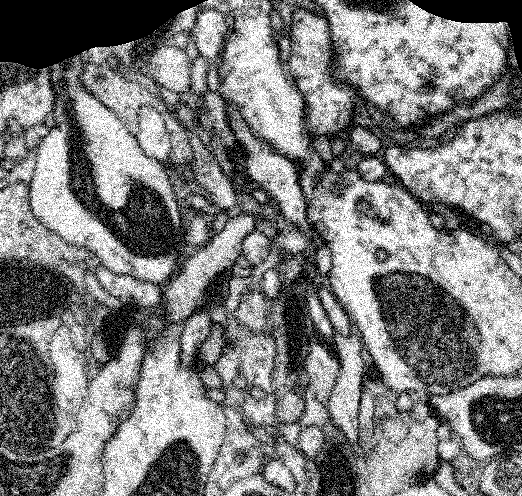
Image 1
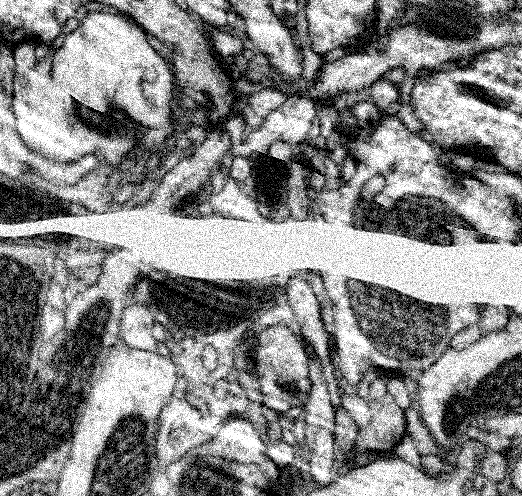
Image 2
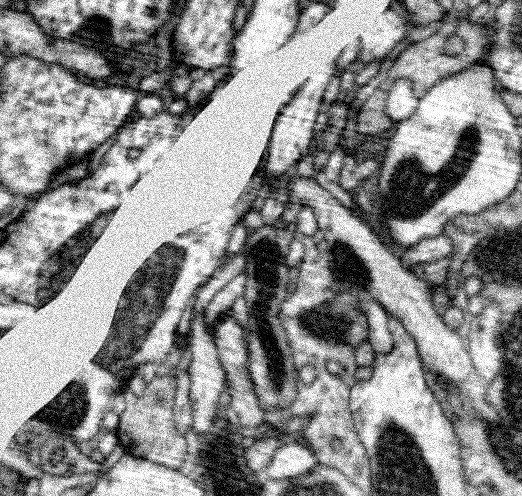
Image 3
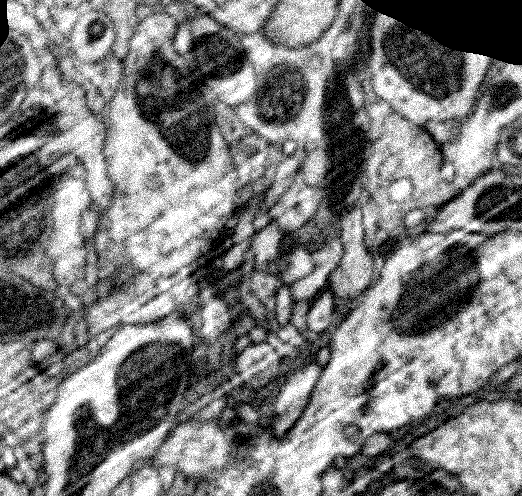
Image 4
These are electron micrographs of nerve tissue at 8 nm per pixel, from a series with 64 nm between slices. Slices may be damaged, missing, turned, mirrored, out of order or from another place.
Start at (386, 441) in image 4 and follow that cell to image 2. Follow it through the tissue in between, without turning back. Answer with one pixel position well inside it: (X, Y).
(383, 92)

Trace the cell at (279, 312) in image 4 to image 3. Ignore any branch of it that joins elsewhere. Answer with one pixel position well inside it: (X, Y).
(296, 248)

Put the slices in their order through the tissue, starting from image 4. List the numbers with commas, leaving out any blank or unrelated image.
4, 1, 3, 2

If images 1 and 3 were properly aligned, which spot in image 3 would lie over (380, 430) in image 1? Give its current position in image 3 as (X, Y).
(173, 395)

